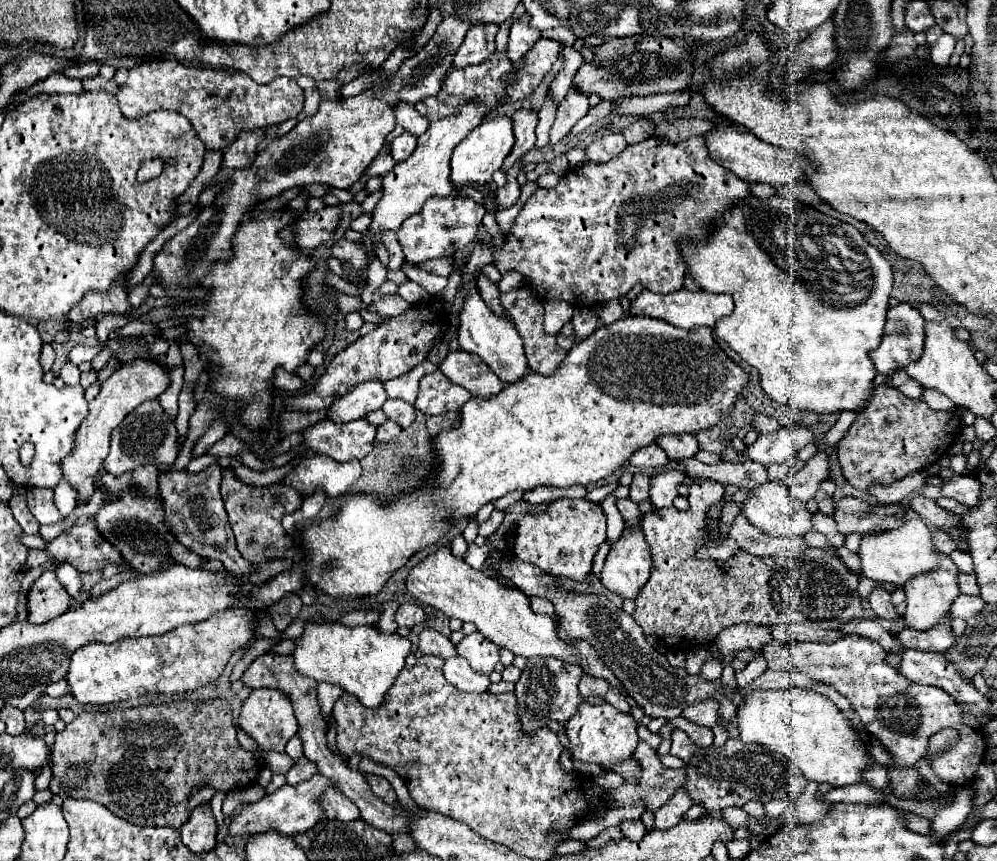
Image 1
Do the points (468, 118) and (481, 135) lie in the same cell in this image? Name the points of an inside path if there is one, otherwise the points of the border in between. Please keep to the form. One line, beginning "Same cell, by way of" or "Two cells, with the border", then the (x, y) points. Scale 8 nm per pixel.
Two cells, with the border (474, 187), (468, 186), (457, 189), (453, 185), (450, 178), (450, 160), (455, 147), (477, 125), (484, 121)

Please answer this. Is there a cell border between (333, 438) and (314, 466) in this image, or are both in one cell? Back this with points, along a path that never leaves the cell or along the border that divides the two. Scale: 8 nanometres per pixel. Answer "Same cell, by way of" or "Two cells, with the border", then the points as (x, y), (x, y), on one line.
Two cells, with the border (318, 454), (329, 456), (331, 457), (331, 459), (340, 462), (350, 461), (351, 459), (356, 458), (360, 460)

